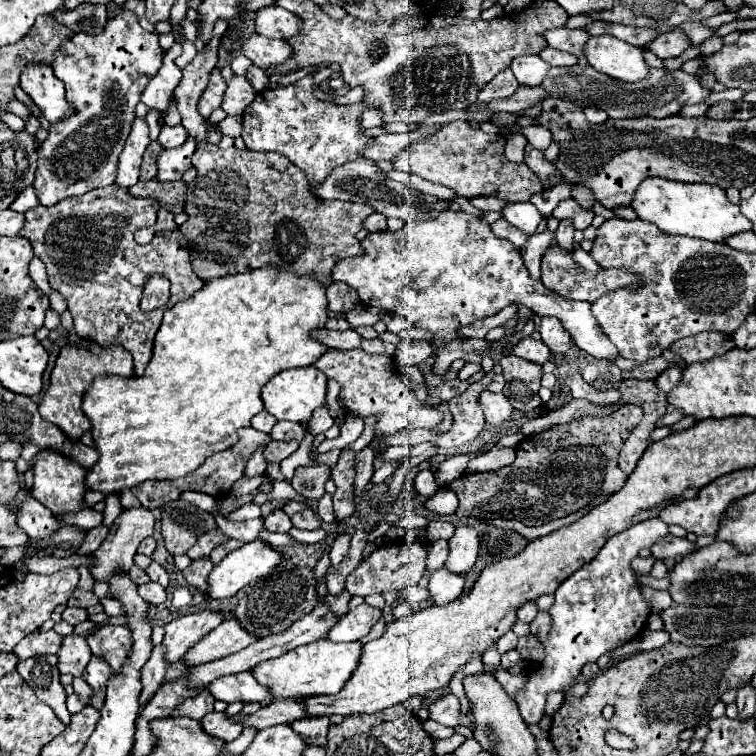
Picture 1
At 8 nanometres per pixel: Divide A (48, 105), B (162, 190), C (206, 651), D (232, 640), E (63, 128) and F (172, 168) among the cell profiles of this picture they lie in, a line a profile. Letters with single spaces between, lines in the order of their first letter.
A
B
C D
E
F

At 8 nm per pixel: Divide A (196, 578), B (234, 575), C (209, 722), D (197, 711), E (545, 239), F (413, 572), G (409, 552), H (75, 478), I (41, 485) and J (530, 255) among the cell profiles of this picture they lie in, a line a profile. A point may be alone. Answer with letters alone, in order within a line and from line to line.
A
B
C
D
E J
F G
H I

